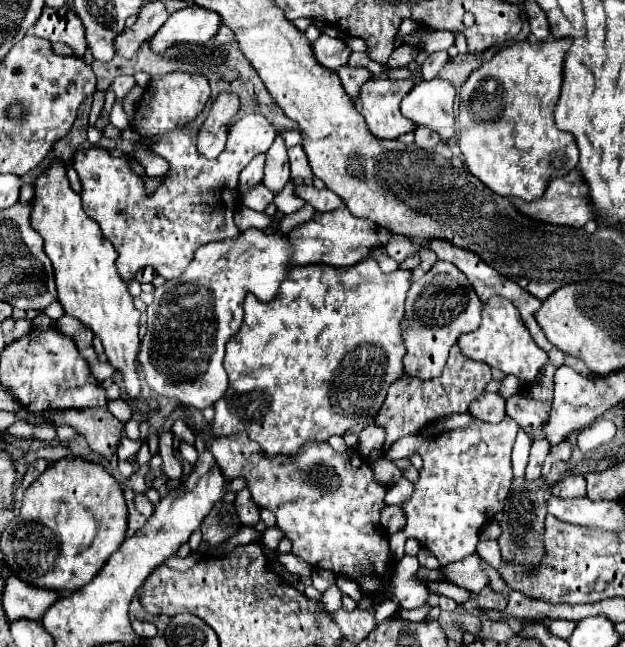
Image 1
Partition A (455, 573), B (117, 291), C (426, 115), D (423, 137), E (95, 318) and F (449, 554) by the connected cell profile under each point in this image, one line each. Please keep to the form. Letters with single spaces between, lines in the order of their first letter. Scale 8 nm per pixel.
A
B E
C
D
F

